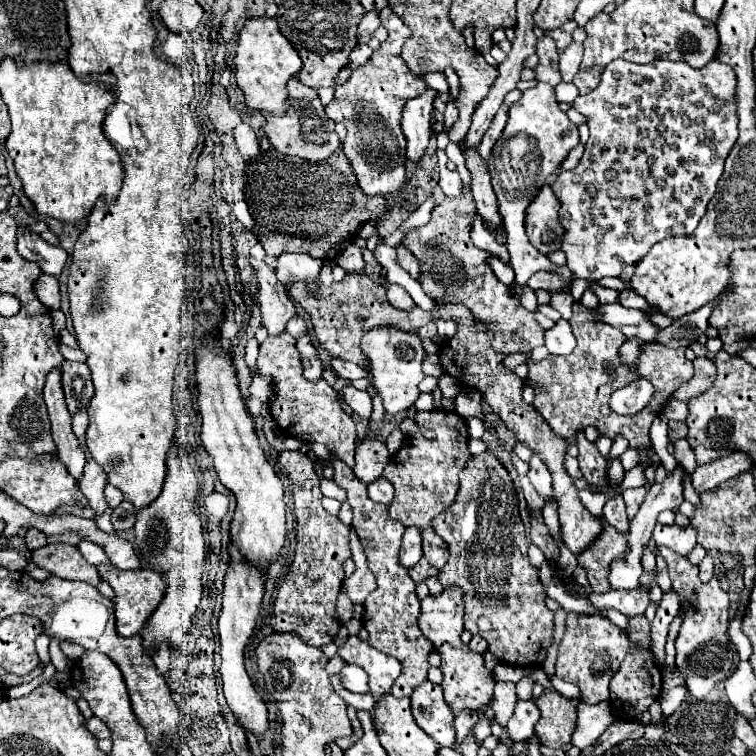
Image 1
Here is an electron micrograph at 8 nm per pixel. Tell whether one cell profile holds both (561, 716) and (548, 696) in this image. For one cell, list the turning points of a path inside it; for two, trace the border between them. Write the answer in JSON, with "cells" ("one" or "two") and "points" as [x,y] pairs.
{"cells":"one","points":[[554,702]]}

